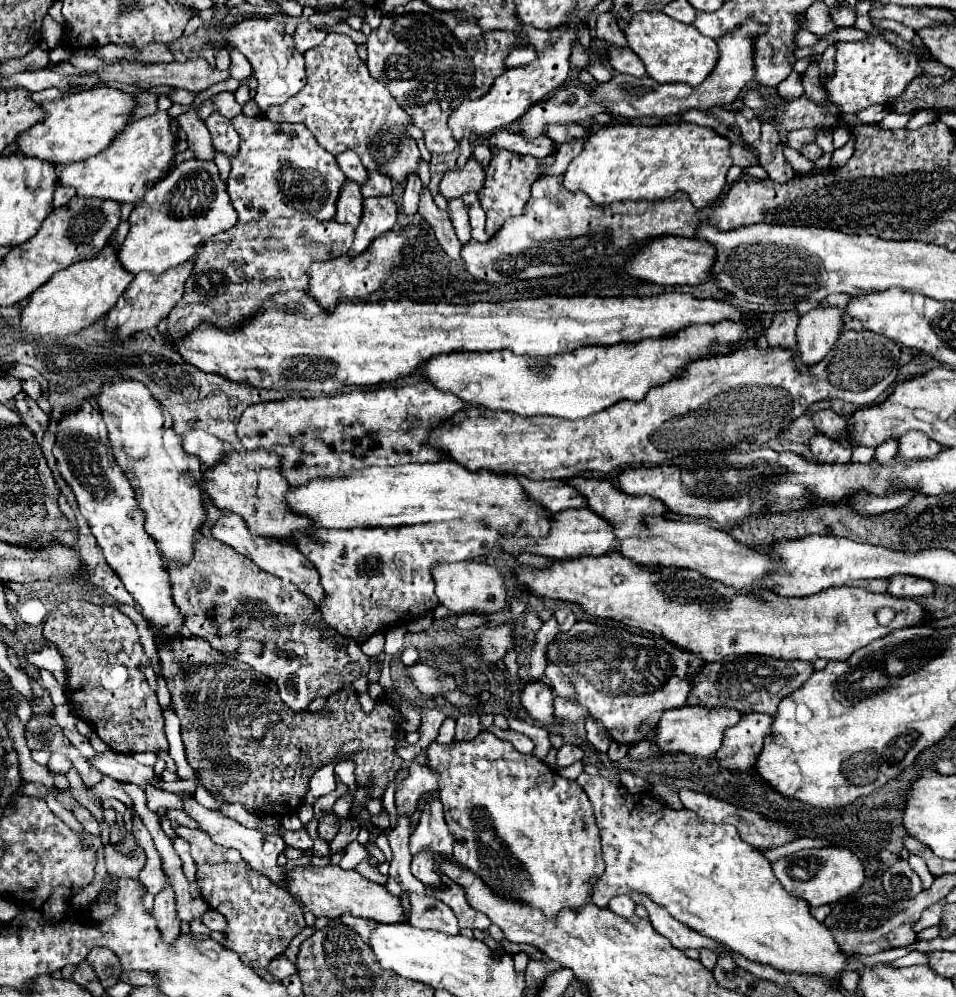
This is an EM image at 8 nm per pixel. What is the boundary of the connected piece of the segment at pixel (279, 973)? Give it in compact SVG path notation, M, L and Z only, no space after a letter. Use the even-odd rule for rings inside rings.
M277 956L275 960L271 960L267 970L269 970L269 974L271 974L275 980L285 980L289 974L297 972L295 964L291 964L285 956Z

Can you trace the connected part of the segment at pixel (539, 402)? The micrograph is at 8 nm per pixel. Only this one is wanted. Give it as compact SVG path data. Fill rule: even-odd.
M723 320L713 326L711 324L689 326L667 338L621 342L613 346L585 346L585 348L577 348L577 352L551 356L549 360L515 356L513 352L453 352L453 356L437 356L429 360L421 370L423 370L423 376L429 378L435 388L443 392L451 392L469 404L485 406L491 410L509 410L521 416L547 414L547 416L559 416L567 420L579 420L595 412L601 412L619 400L641 400L649 388L677 376L681 368L687 366L691 360L709 356L709 350L713 344L737 346L739 340L743 340L745 336L747 332L741 330L739 322Z

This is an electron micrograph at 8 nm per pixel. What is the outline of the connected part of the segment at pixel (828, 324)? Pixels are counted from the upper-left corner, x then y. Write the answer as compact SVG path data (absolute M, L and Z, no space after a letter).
M815 308L799 320L797 352L805 366L821 362L831 350L843 326L841 316L841 308Z

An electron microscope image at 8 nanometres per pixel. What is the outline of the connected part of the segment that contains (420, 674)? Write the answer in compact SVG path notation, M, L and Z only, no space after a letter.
M421 662L409 668L409 678L419 688L419 692L427 698L443 696L445 692L451 692L457 686L457 680L451 674L441 674L439 670Z

